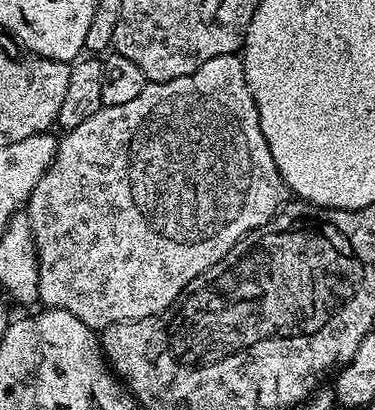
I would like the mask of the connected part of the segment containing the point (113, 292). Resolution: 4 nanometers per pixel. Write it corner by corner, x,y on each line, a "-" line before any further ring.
224,54
207,60
195,72
179,76
166,82
149,82
127,104
102,106
95,116
83,120
79,128
68,131
57,143
57,155
47,172
35,184
27,203
27,215
33,229
34,244
37,246
39,298
46,307
66,310
71,316
79,316
83,324
98,332
116,322
143,320
163,312
187,288
191,280
198,278
211,268
245,234
255,228
266,226
286,201
287,187
281,179
279,168
267,148
267,140
261,131
257,105
245,79
245,69
237,54

